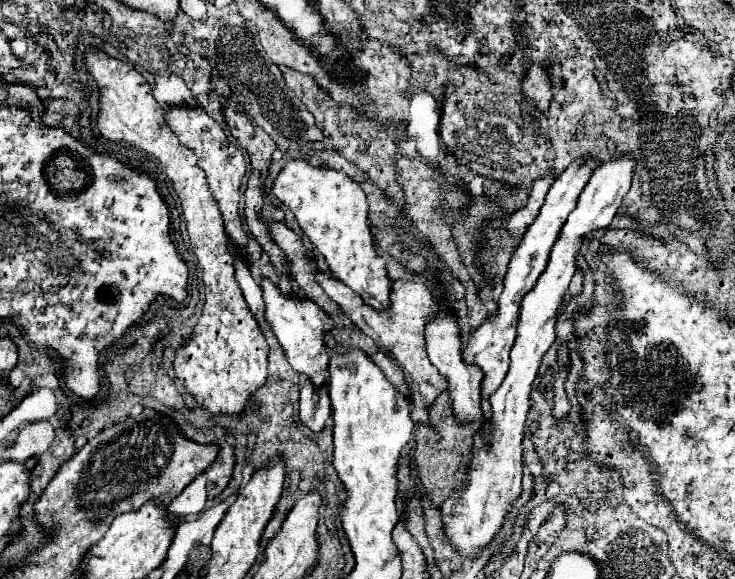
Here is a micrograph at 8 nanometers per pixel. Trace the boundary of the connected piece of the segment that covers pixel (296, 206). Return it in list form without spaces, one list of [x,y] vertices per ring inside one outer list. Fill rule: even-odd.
[[[291,161],[273,183],[275,197],[287,205],[303,233],[325,257],[333,275],[351,287],[369,307],[383,311],[389,307],[391,279],[385,269],[385,261],[377,255],[371,227],[369,227],[369,203],[363,189],[351,181],[343,171],[325,167],[313,167],[307,161]]]

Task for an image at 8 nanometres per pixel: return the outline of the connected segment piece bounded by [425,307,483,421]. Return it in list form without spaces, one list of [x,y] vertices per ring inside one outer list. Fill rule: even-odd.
[[[441,307],[443,317],[435,317],[429,319],[427,323],[427,355],[431,359],[431,363],[439,369],[441,375],[447,377],[449,387],[447,391],[451,393],[451,403],[455,403],[455,411],[459,411],[459,419],[475,419],[481,421],[481,407],[479,407],[479,383],[483,379],[483,371],[479,371],[479,367],[471,367],[467,363],[463,363],[463,355],[461,355],[461,337],[459,337],[459,327],[457,321],[445,313],[445,309]]]

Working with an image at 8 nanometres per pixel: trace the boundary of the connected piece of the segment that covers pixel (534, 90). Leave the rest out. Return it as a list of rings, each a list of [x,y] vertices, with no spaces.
[[[531,67],[531,71],[527,73],[527,81],[525,81],[525,95],[529,99],[533,99],[537,103],[537,107],[541,111],[547,109],[547,103],[551,101],[551,89],[549,89],[549,79],[547,79],[547,71],[543,71],[543,67]]]

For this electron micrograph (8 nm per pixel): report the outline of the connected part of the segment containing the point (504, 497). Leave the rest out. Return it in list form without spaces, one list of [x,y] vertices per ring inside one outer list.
[[[621,155],[607,163],[601,163],[585,189],[579,195],[575,211],[569,215],[563,231],[551,251],[551,259],[547,269],[539,277],[537,285],[523,297],[521,315],[517,325],[517,339],[511,349],[511,367],[499,389],[489,397],[491,401],[491,421],[489,421],[489,441],[483,441],[483,431],[475,431],[471,461],[467,463],[467,483],[461,485],[443,505],[441,517],[445,525],[445,533],[449,543],[467,557],[477,557],[479,549],[485,547],[495,533],[501,529],[511,503],[521,495],[521,441],[523,427],[527,419],[529,391],[531,383],[537,375],[539,363],[547,349],[555,341],[555,319],[557,309],[561,307],[563,295],[567,293],[567,285],[575,275],[575,255],[581,245],[581,237],[595,229],[605,229],[611,225],[617,209],[621,207],[621,199],[631,187],[631,175],[637,167],[637,159],[633,155]]]

